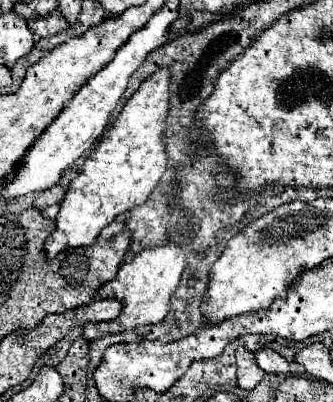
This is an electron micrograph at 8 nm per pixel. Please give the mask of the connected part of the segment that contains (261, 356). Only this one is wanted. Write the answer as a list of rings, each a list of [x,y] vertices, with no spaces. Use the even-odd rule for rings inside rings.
[[[261,348],[255,352],[255,360],[261,370],[271,372],[271,374],[295,374],[301,376],[305,370],[297,362],[285,360],[281,354],[277,354],[271,348]]]

